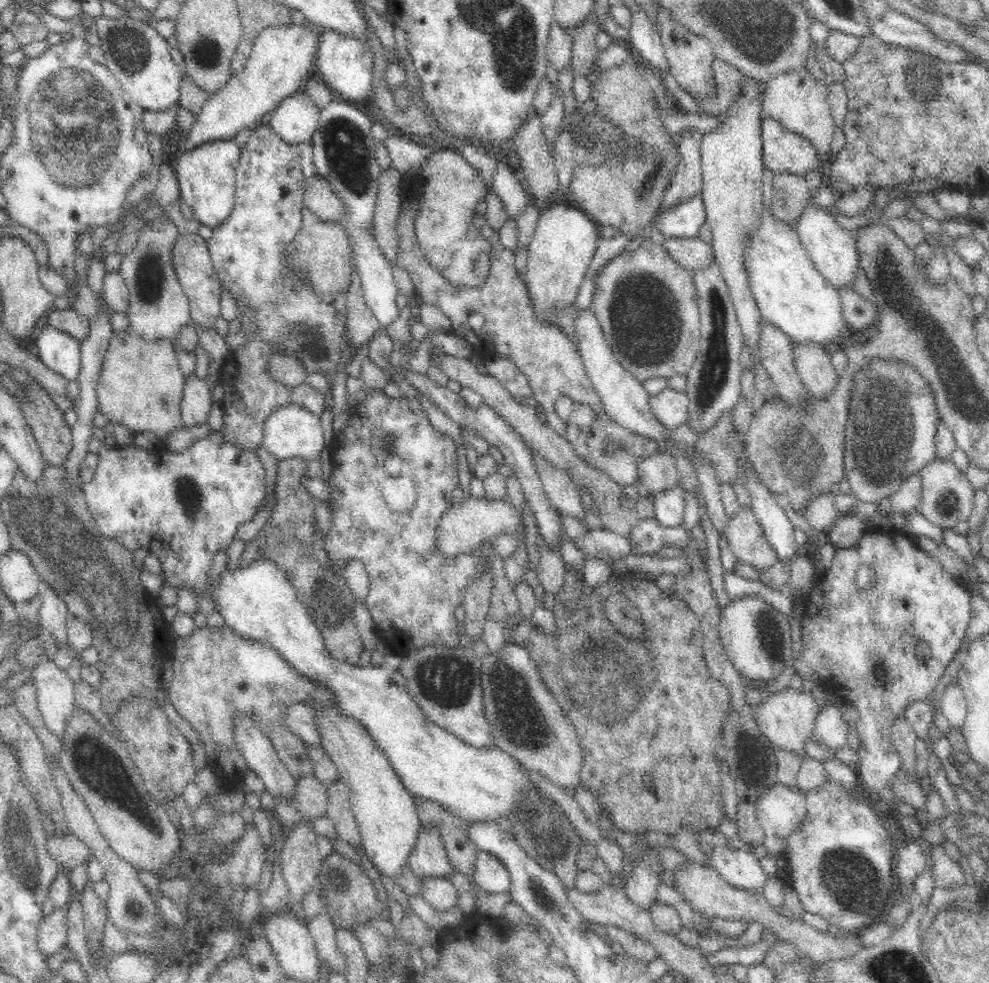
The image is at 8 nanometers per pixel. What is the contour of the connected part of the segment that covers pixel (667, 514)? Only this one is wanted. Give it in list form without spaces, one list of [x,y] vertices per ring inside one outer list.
[[[680,484],[664,491],[653,496],[654,518],[664,526],[678,526],[682,524],[686,508],[686,491]]]

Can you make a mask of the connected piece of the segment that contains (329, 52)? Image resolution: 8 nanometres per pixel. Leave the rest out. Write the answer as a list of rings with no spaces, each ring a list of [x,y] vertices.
[[[326,29],[321,35],[317,52],[316,73],[330,90],[336,90],[347,102],[365,100],[372,86],[374,54],[368,42],[357,36],[340,35],[338,31]]]

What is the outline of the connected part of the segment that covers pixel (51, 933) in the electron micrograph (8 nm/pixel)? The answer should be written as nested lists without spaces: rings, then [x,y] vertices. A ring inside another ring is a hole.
[[[66,906],[54,909],[43,918],[38,928],[37,943],[46,960],[67,946],[66,912]]]

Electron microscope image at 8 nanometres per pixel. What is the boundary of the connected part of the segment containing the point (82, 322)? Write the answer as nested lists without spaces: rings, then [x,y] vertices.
[[[74,308],[57,310],[51,309],[42,321],[42,325],[52,327],[52,329],[60,329],[64,333],[68,333],[72,338],[81,342],[88,336],[90,319],[78,314]]]

